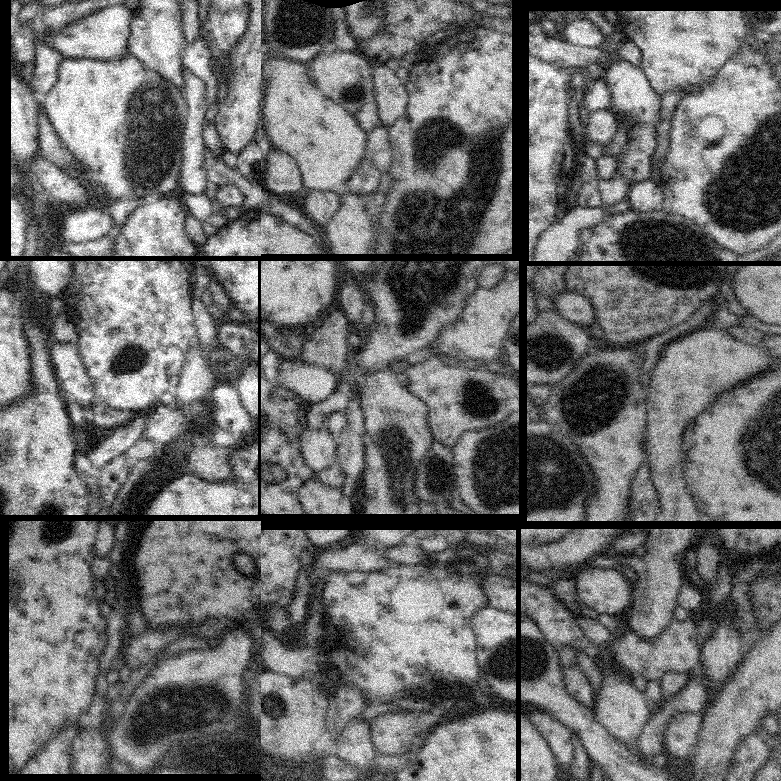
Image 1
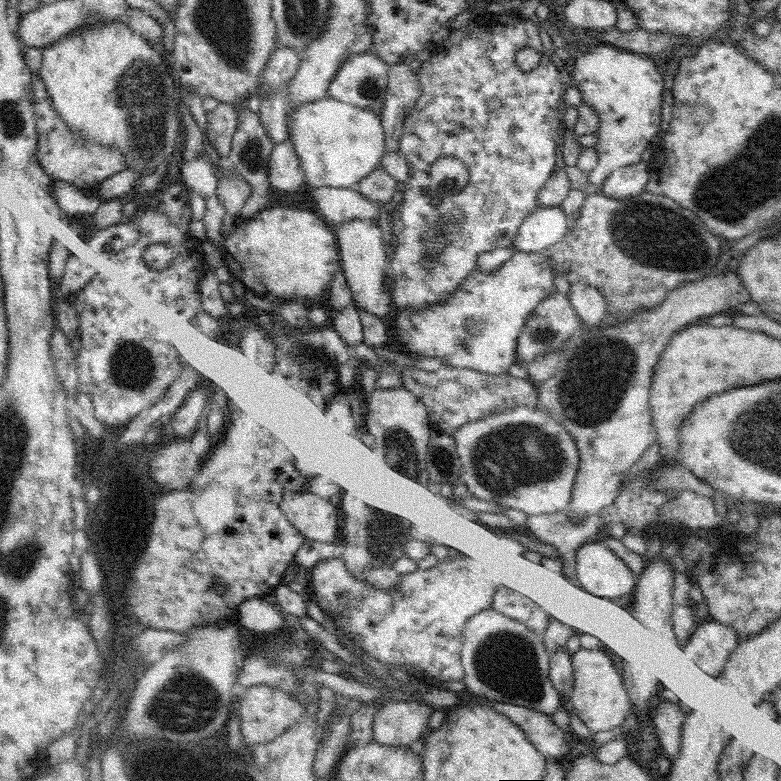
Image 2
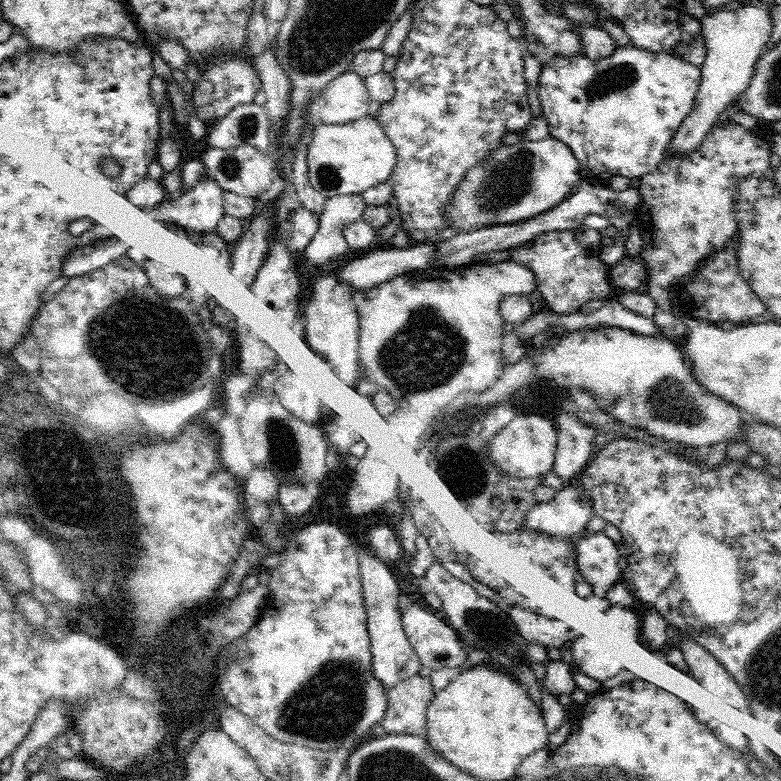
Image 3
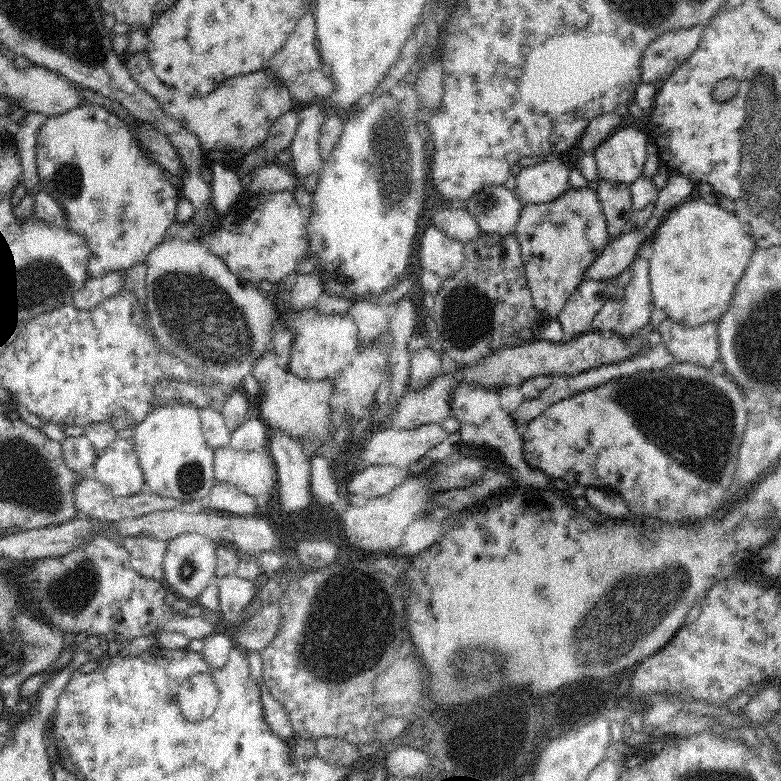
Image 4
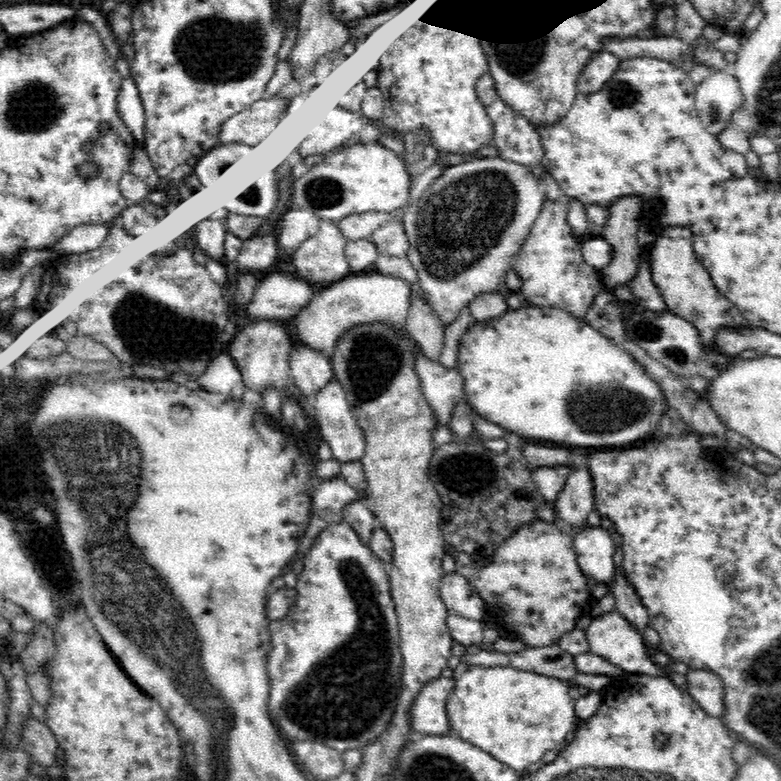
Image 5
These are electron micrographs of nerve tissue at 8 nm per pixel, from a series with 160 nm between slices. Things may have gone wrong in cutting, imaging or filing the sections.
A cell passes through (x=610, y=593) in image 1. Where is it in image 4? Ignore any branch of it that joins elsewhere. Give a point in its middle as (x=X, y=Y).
(x=537, y=183)

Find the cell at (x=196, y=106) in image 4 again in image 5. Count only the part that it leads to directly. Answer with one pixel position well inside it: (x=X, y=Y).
(x=687, y=288)

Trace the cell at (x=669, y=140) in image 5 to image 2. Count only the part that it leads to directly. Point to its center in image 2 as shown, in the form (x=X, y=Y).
(x=628, y=91)

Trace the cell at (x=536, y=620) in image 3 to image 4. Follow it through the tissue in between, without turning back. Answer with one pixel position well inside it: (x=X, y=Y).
(x=615, y=198)

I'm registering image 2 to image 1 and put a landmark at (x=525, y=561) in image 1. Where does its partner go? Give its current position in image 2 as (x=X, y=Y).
(x=533, y=542)

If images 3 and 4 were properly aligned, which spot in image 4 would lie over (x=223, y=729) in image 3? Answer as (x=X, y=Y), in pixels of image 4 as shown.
(x=727, y=525)

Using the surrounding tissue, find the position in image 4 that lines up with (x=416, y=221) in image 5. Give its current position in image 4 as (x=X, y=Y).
(x=214, y=382)

